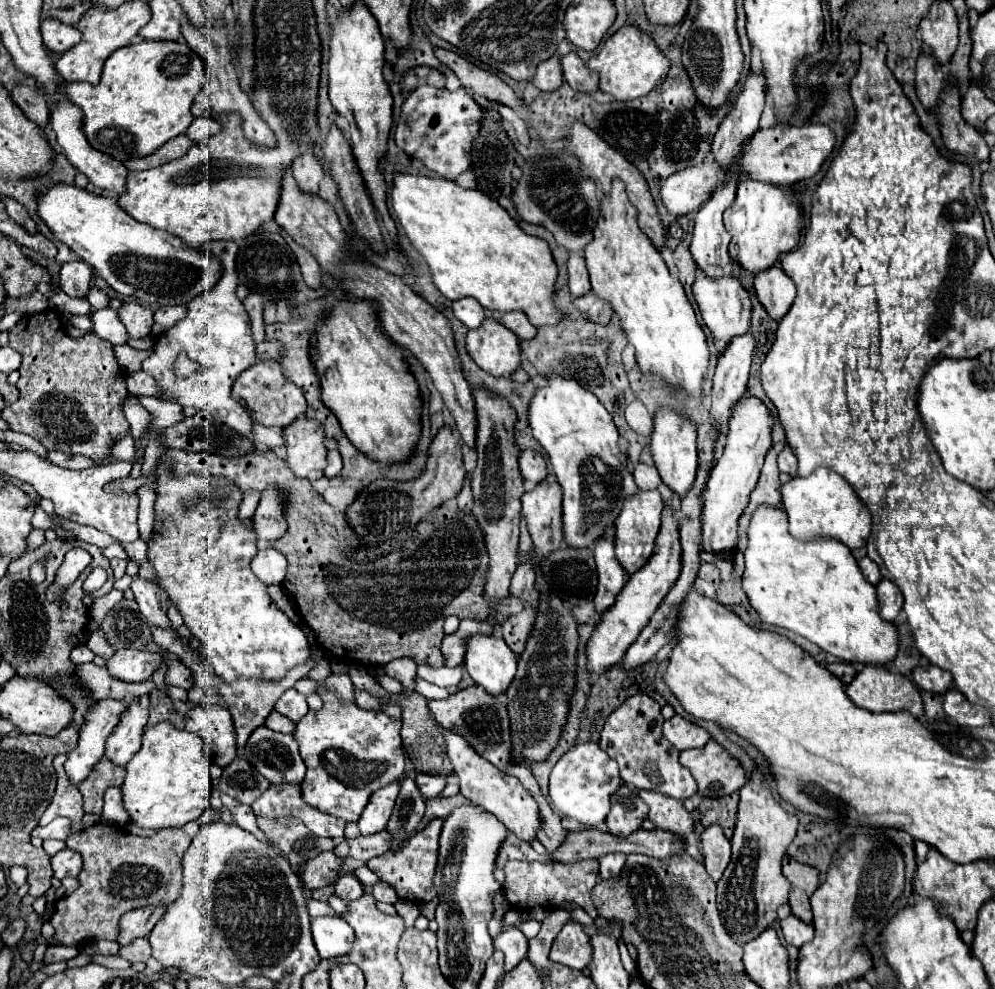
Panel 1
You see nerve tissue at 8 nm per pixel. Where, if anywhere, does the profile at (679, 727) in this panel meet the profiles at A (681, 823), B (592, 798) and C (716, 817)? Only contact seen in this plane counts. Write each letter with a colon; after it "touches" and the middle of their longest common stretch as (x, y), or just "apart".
A: apart
B: apart
C: apart

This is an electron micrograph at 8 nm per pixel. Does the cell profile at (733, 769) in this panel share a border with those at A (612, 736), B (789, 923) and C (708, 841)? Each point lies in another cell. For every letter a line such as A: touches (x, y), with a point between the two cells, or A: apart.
A: touches (689, 772)
B: apart
C: apart

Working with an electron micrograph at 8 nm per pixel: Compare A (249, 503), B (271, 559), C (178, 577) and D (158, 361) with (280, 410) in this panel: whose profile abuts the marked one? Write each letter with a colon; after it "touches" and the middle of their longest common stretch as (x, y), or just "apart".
A: apart
B: apart
C: apart
D: touches (237, 400)

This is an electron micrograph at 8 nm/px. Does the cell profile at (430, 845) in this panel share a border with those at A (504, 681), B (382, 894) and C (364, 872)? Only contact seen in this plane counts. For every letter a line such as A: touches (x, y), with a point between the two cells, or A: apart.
A: apart
B: touches (391, 886)
C: touches (372, 870)

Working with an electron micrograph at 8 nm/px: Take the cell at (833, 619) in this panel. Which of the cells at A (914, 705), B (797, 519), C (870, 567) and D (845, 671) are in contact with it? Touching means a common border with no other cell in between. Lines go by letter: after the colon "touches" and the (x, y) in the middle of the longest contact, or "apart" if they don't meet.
A: touches (873, 664)
B: touches (813, 535)
C: touches (863, 574)
D: touches (845, 661)

